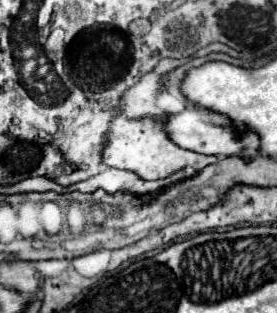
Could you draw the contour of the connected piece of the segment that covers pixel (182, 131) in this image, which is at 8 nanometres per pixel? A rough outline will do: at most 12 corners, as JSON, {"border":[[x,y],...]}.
{"border":[[186,109],[166,129],[176,145],[230,157],[260,149],[228,115]]}

